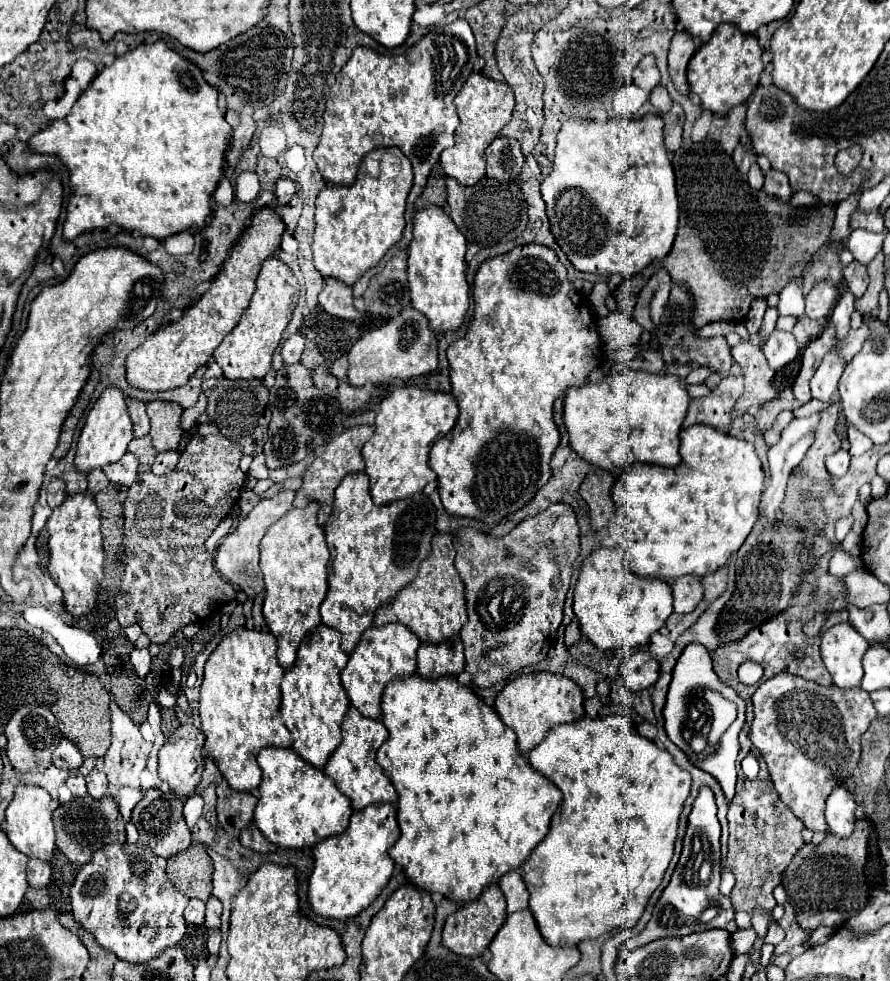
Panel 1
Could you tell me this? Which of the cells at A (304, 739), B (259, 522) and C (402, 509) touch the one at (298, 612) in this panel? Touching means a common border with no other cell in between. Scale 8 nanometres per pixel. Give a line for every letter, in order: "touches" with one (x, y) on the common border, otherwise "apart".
A: touches (299, 646)
B: touches (259, 550)
C: touches (328, 573)

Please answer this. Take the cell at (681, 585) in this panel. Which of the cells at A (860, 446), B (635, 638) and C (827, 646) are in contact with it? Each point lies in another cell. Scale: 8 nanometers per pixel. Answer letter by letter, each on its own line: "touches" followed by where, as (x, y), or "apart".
A: apart
B: touches (672, 596)
C: apart

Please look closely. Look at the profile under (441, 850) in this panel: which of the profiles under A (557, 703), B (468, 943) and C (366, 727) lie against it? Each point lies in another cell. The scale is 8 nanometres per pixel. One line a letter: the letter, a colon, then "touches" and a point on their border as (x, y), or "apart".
A: touches (511, 729)
B: touches (480, 895)
C: touches (380, 765)

